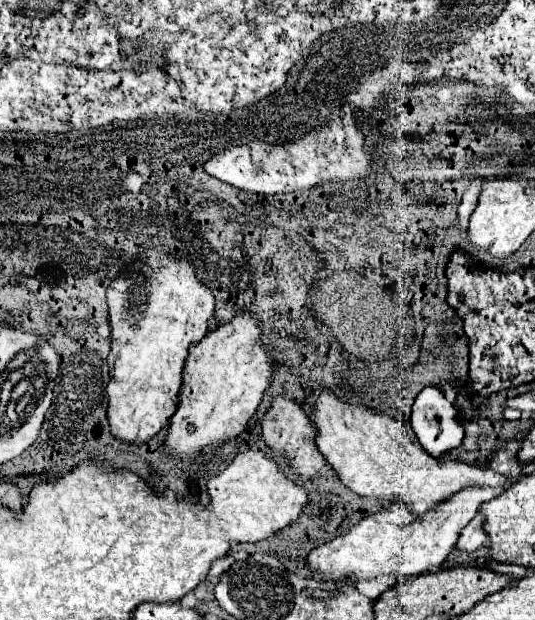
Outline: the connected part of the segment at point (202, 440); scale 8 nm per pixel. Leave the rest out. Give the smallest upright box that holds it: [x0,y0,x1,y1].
[166,309,274,461]

